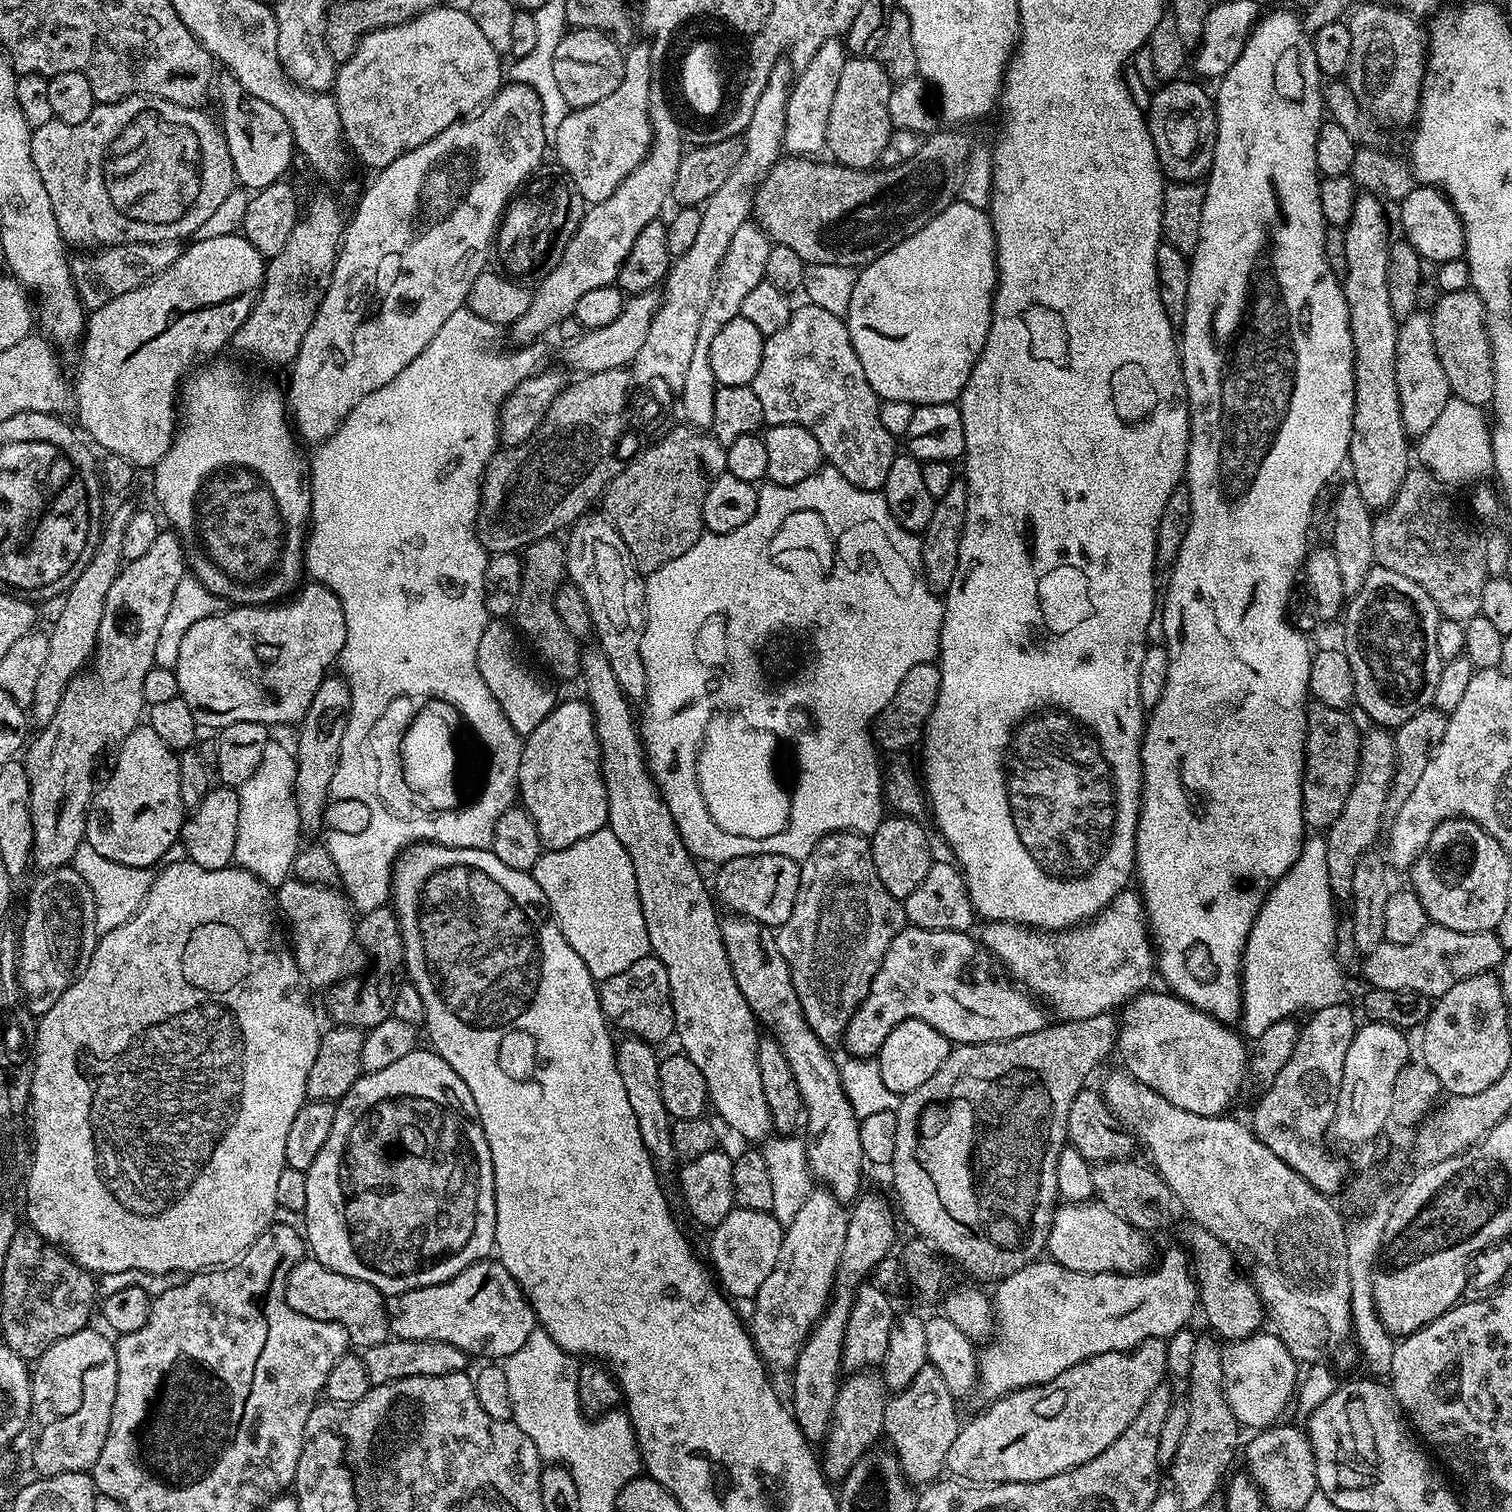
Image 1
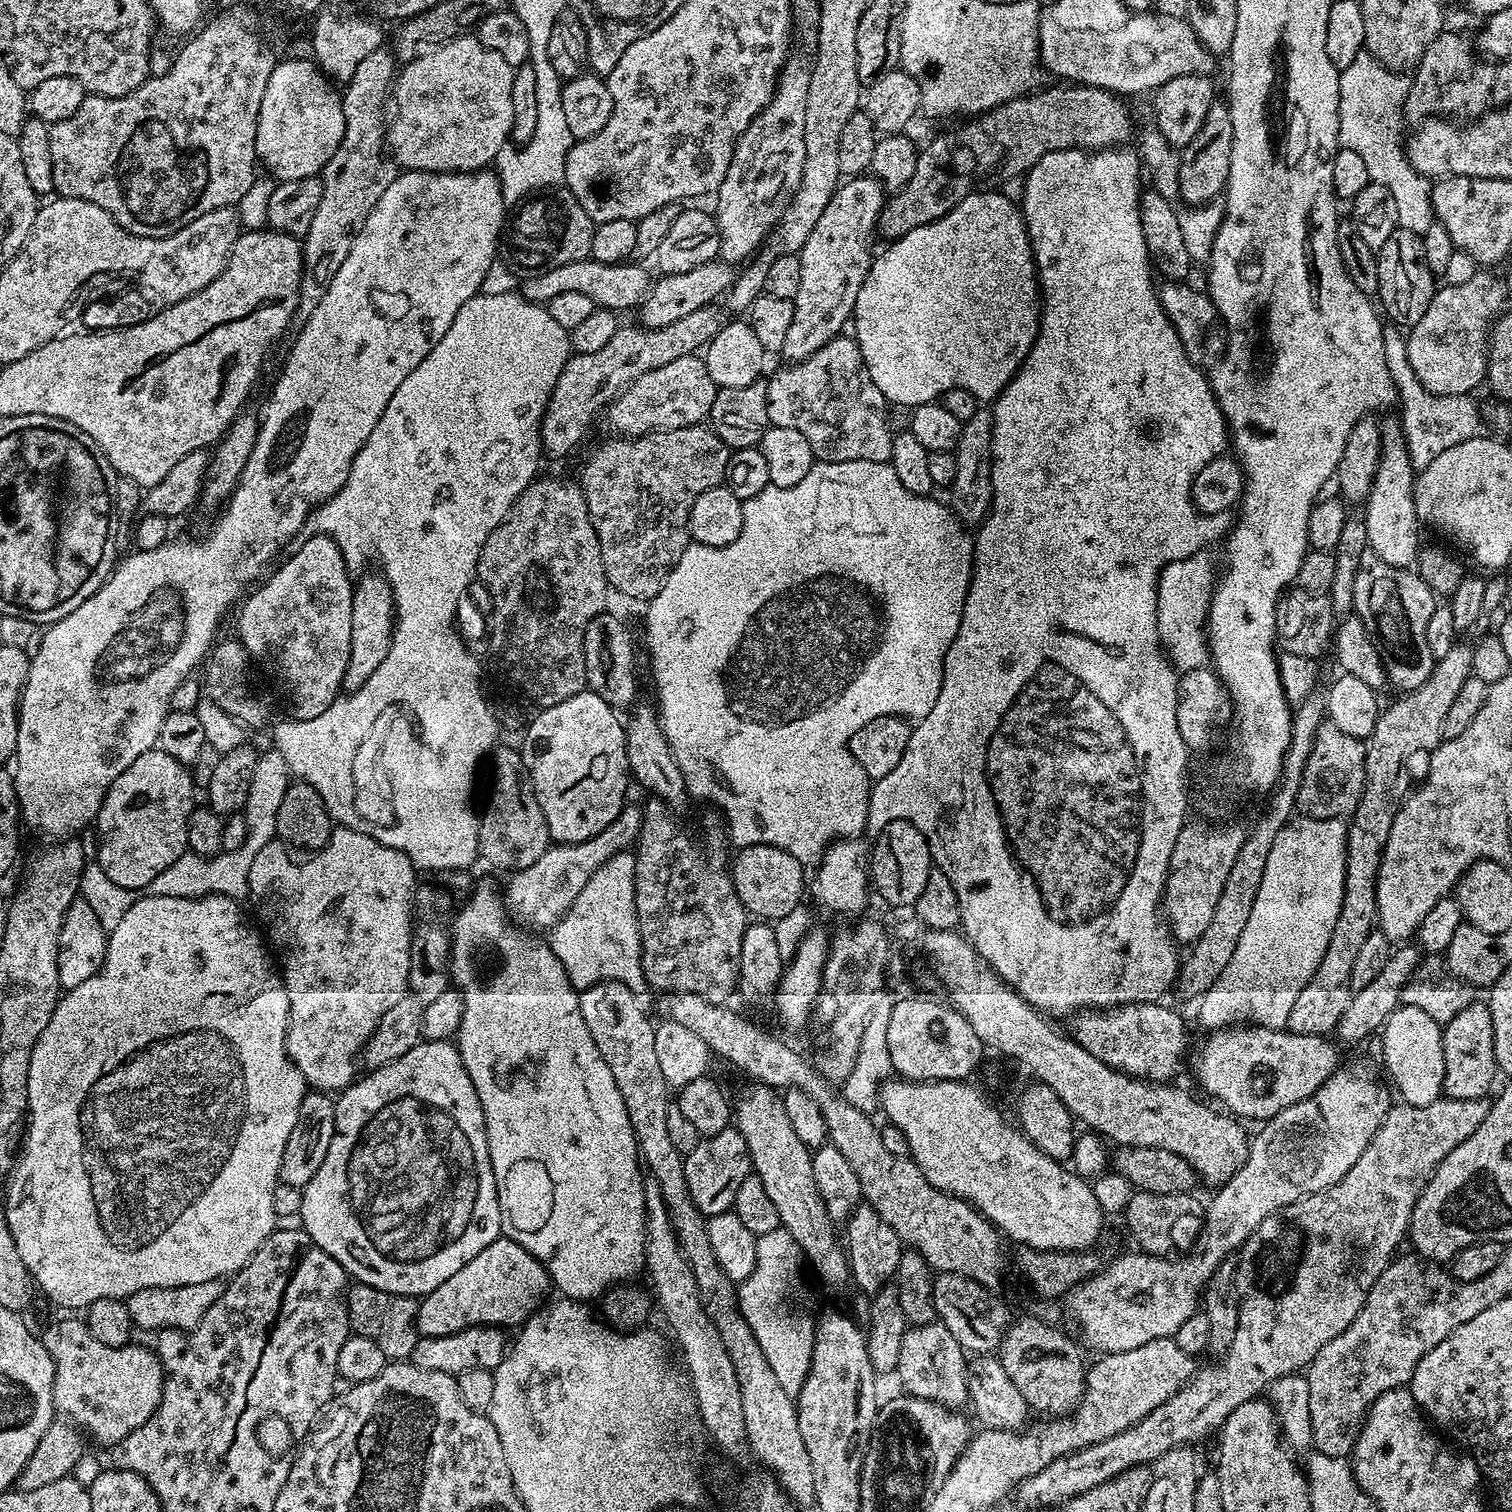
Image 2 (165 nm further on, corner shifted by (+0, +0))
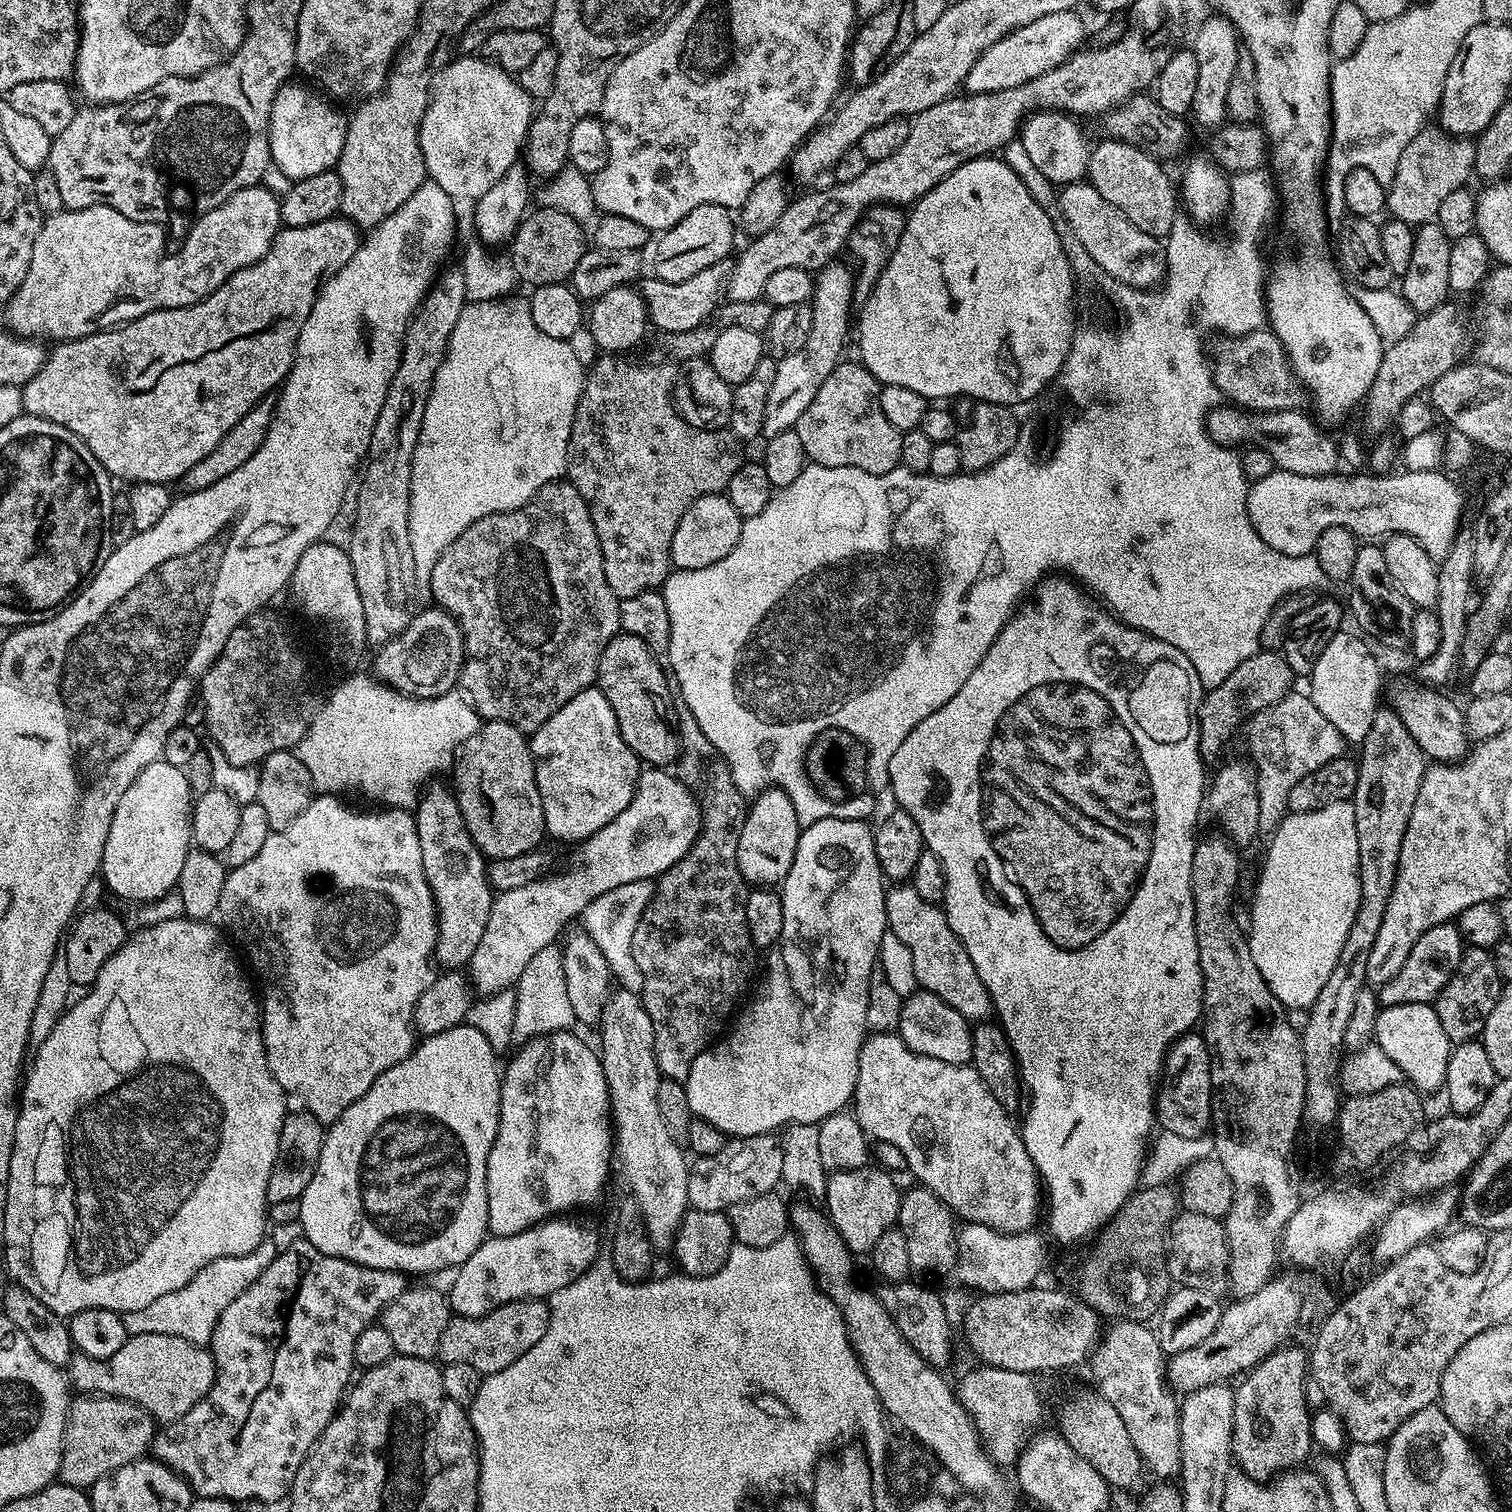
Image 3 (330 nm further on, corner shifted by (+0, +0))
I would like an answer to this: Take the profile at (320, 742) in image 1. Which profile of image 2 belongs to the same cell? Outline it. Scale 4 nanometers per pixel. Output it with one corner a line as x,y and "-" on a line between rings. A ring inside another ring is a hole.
383,575
364,576
355,581
352,590
352,613
350,614
350,662
346,666
346,674
342,683
345,693
358,690
382,666
382,658
392,645
394,627
394,605
392,591

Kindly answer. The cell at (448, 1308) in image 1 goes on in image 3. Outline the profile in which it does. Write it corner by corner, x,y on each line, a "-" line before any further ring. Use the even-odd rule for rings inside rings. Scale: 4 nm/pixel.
553,1218
509,1236
489,1235
485,1238
482,1246
478,1246
478,1250
474,1250
474,1254
470,1254
470,1258
466,1258
466,1262
455,1269
452,1289
446,1292
449,1309
458,1316
478,1318
490,1314
490,1310
498,1310
498,1306
506,1302
544,1300
562,1290
562,1286
570,1286
570,1282
592,1267
597,1256
601,1255
602,1248
600,1236
594,1229
568,1219
572,1218

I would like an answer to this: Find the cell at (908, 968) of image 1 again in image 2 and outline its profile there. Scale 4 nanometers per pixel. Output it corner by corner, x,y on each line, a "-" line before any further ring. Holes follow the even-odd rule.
1120,1002
1110,1008
1085,1008
1077,1011
1075,1015
1071,1017
1072,1020
1072,1032
1077,1044
1081,1044
1087,1052
1094,1054
1102,1062
1106,1062
1111,1068
1118,1068
1121,1072
1127,1072
1130,1076
1138,1076
1141,1080
1151,1080
1153,1082
1172,1082
1177,1078
1176,1075
1180,1072
1180,1067
1185,1067
1186,1057
1190,1052
1190,1044
1188,1048
1188,1028
1184,1025
1184,1020
1175,1012
1172,1008
1167,1008
1166,1005
1160,1004
1161,1002

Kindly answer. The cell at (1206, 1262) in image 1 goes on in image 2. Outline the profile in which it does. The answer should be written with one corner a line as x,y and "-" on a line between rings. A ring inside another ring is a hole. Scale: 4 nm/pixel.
1439,1098
1426,1106
1414,1106
1405,1102
1397,1103
1393,1103
1389,1107
1388,1116
1382,1122
1382,1126
1374,1134
1374,1138
1370,1138
1366,1150
1362,1150
1362,1158
1358,1158
1358,1162
1354,1162
1354,1166
1350,1166
1350,1170
1346,1170
1346,1174
1337,1184
1324,1188
1320,1192
1315,1192
1312,1196
1305,1196
1304,1199
1298,1202
1282,1206
1277,1212
1270,1214
1270,1218
1266,1218
1262,1222
1262,1226
1258,1226
1258,1230
1254,1234
1250,1234
1250,1238
1239,1249
1238,1257
1240,1256
1240,1260
1237,1259
1235,1261
1236,1275
1234,1277
1236,1295
1240,1305
1238,1330
1234,1334
1234,1342
1230,1342
1230,1350
1222,1358
1221,1364
1224,1365
1221,1368
1201,1367
1188,1379
1186,1386
1182,1386
1182,1390
1178,1390
1178,1394
1174,1394
1174,1398
1166,1398
1166,1402
1162,1402
1162,1406
1158,1406
1158,1410
1146,1414
1146,1418
1142,1418
1134,1426
1130,1426
1130,1430
1122,1430
1122,1434
1114,1434
1114,1438
1106,1438
1106,1442
1098,1442
1094,1446
1086,1446
1080,1452
1071,1452
1068,1456
1058,1458
1054,1462
1050,1462
1050,1466
1046,1466
1046,1470
1034,1474
1029,1480
1022,1481
1018,1486
1018,1493
1020,1492
1022,1503
1045,1504
1045,1506
1061,1504
1068,1500
1069,1497
1077,1496
1078,1493
1090,1490
1094,1486
1117,1476
1122,1470
1151,1465
1152,1461
1158,1459
1162,1454
1166,1454
1166,1450
1170,1450
1174,1446
1179,1444
1195,1445
1197,1443
1195,1440
1202,1439
1212,1427
1213,1431
1213,1429
1223,1425
1226,1422
1226,1418
1230,1418
1230,1414
1234,1410
1238,1410
1238,1406
1242,1406
1242,1402
1257,1399
1278,1378
1290,1376
1307,1369
1313,1358
1318,1354
1318,1350
1322,1350
1322,1346
1326,1346
1326,1342
1338,1338
1338,1334
1342,1334
1342,1330
1346,1330
1346,1326
1350,1326
1350,1322
1354,1322
1354,1318
1362,1310
1362,1306
1366,1302
1374,1282
1378,1282
1382,1270
1386,1270
1386,1266
1391,1264
1397,1255
1398,1249
1396,1247
1402,1242
1405,1243
1412,1211
1418,1202
1421,1190
1428,1185
1428,1179
1432,1177
1438,1165
1444,1161
1446,1154
1450,1154
1450,1150
1454,1150
1454,1146
1466,1142
1466,1138
1470,1138
1470,1134
1474,1134
1474,1130
1478,1130
1478,1126
1482,1126
1486,1114
1492,1108
1492,1100
1488,1098
1483,1100
1449,1100
1447,1098

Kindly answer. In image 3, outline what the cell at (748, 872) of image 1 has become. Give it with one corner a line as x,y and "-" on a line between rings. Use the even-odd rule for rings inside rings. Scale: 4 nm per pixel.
766,788
747,805
742,830
738,834
738,870
742,878
752,886
776,886
784,881
794,862
794,850
798,850
798,838
802,829
795,806
781,788

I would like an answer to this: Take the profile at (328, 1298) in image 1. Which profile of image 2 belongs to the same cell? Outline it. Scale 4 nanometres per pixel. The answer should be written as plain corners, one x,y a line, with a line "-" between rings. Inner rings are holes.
356,1282
347,1289
346,1307
348,1310
348,1323
355,1335
362,1338
370,1338
370,1342
375,1342
382,1349
382,1354
388,1356
389,1361
404,1362
411,1357
418,1339
416,1330
416,1310
418,1304
413,1297
390,1294
386,1290
378,1290
374,1286
366,1286
365,1284

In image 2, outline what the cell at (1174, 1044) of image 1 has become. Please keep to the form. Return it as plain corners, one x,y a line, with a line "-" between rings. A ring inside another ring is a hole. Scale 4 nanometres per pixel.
1259,1026
1236,1027
1217,1027
1197,1048
1195,1045
1190,1068
1192,1064
1197,1082
1237,1118
1269,1120
1286,1106
1310,1098
1341,1067
1337,1045
1331,1039

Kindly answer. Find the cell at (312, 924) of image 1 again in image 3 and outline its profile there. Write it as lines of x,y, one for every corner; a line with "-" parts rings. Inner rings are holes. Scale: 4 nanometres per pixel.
320,794
313,798
310,806
306,806
306,810
302,810
302,814
298,814
298,818
294,818
294,822
290,822
290,826
275,829
268,835
266,843
262,845
262,850
258,850
257,856
250,858
250,862
246,862
243,866
238,866
229,871
226,882
222,886
222,898
218,902
219,923
223,925
227,935
237,945
240,943
244,947
244,952
248,955
248,960
252,963
253,970
260,975
260,988
258,984
260,995
260,1033
264,1039
264,1049
266,1050
266,1058
268,1059
270,1070
274,1074
278,1086
282,1086
284,1091
284,1102
287,1111
289,1113
305,1112
314,1118
318,1118
321,1124
325,1126
333,1124
342,1114
342,1110
346,1110
346,1106
358,1102
358,1098
362,1098
362,1094
366,1094
366,1090
370,1090
370,1086
374,1086
374,1078
378,1078
378,1074
386,1074
386,1070
390,1070
390,1066
398,1066
398,1062
402,1062
411,1054
413,1048
418,1043
418,1033
414,1027
416,1003
418,998
422,998
423,992
426,991
426,986
433,984
438,975
437,969
434,967
434,957
436,955
436,903
432,897
432,888
426,882
426,874
422,870
422,850
418,846
415,815
411,811
402,808
390,808
387,806
377,807
380,808
377,812
355,812
354,809
348,808
348,804
344,800
347,799
341,798
336,794

